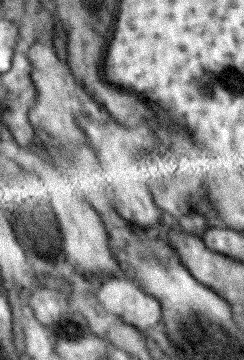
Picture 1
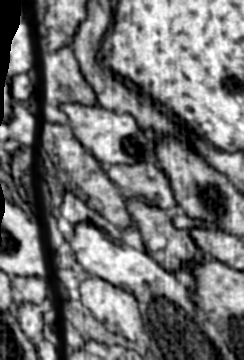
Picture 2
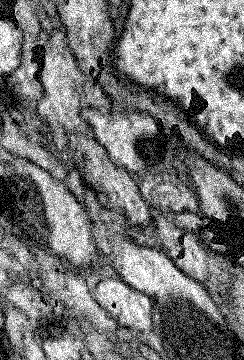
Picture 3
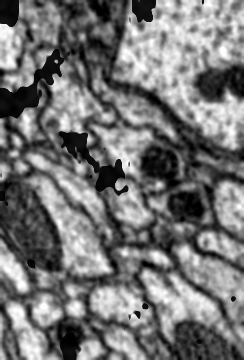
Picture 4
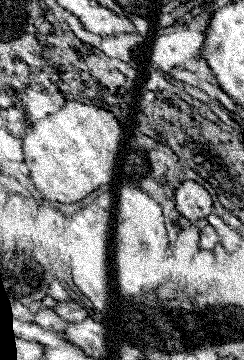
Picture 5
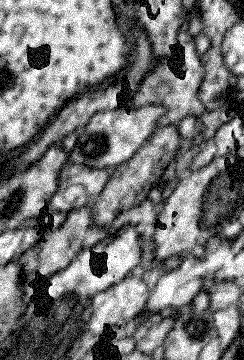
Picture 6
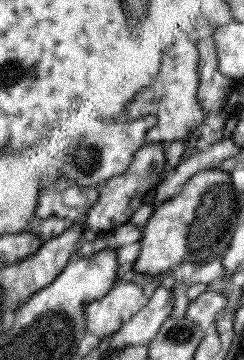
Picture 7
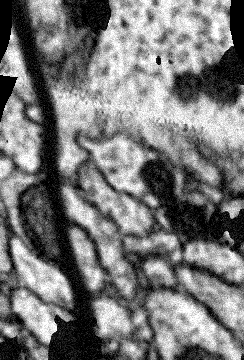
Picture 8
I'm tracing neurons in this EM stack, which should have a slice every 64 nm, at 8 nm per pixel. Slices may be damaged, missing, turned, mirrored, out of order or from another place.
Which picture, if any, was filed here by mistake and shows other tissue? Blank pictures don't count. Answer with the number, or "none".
5

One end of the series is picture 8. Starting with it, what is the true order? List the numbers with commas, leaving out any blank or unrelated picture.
8, 4, 1, 7, 3, 6, 2

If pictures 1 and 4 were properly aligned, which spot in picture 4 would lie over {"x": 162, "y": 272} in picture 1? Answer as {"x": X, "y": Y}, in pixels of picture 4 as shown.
{"x": 155, "y": 273}

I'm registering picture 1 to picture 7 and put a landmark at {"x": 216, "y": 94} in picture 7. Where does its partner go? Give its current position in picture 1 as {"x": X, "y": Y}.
{"x": 14, "y": 90}

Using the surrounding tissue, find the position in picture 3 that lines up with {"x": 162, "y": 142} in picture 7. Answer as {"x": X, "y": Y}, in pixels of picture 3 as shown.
{"x": 75, "y": 137}

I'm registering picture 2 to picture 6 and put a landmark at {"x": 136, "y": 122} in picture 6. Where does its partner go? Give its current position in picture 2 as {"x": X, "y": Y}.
{"x": 91, "y": 125}

